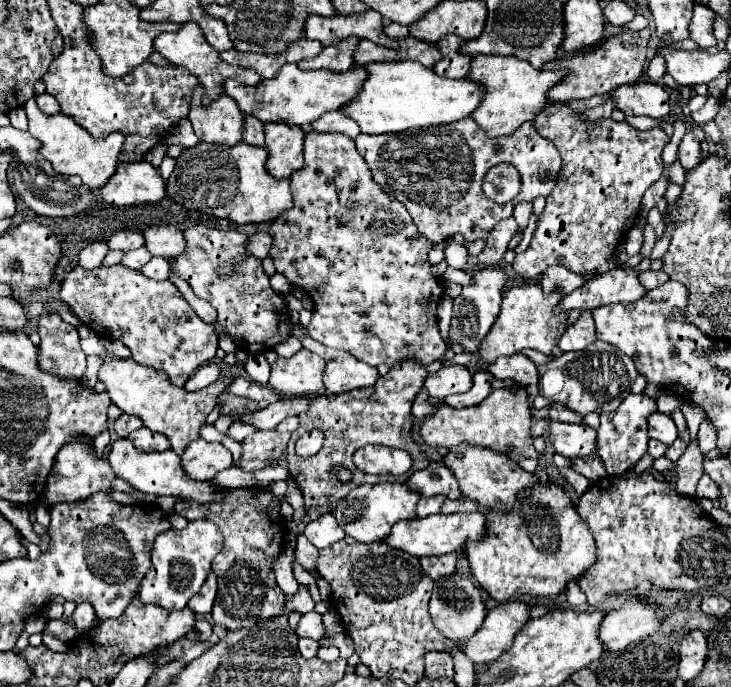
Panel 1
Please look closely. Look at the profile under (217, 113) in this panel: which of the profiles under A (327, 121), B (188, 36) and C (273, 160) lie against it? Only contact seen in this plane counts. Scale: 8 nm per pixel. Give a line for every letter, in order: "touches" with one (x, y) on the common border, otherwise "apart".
A: apart
B: touches (202, 95)
C: apart

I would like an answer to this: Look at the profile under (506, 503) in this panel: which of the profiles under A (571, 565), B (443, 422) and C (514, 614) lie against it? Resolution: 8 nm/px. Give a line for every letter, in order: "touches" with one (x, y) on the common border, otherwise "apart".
A: touches (515, 502)
B: touches (486, 447)
C: apart

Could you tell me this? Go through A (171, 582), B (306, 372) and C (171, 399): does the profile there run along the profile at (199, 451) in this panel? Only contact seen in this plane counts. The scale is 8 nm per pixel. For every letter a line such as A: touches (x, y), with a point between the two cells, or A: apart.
A: apart
B: apart
C: touches (187, 444)

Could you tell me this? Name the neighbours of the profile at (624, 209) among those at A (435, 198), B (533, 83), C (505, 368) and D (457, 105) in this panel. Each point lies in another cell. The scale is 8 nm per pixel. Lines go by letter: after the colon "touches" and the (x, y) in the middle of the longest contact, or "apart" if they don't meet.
A: touches (557, 151)
B: touches (539, 112)
C: apart
D: apart

